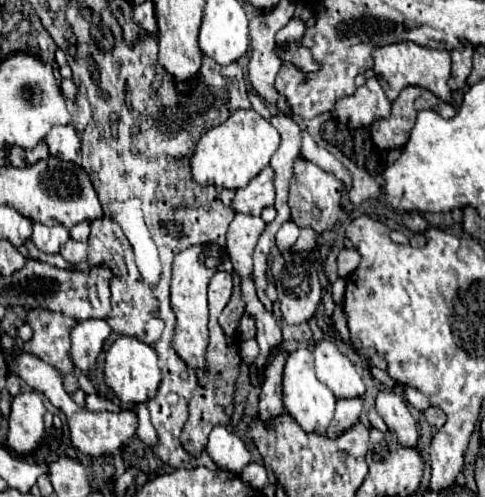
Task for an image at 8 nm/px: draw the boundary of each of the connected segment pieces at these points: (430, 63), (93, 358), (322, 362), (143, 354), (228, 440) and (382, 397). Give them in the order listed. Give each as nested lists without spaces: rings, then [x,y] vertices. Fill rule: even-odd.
[[[397,42],[379,46],[373,50],[373,70],[391,102],[399,96],[399,92],[405,86],[423,86],[443,102],[451,102],[451,90],[447,86],[447,80],[451,76],[451,56],[447,50],[425,48],[415,42]]]
[[[79,320],[79,324],[71,330],[71,358],[83,376],[91,378],[109,334],[111,326],[107,320]]]
[[[331,340],[317,342],[313,354],[315,354],[317,378],[337,398],[353,398],[365,394],[366,387],[355,370],[355,364],[335,346],[335,342]]]
[[[131,336],[117,338],[105,356],[105,382],[121,402],[141,404],[151,400],[157,394],[157,388],[161,382],[157,352],[149,344],[137,338],[131,338]]]
[[[213,430],[209,434],[207,454],[219,468],[229,470],[233,474],[241,474],[241,470],[249,464],[251,458],[249,444],[227,430]]]
[[[381,390],[375,404],[379,416],[385,420],[387,428],[397,434],[401,446],[417,446],[417,422],[411,416],[405,400],[393,390]]]

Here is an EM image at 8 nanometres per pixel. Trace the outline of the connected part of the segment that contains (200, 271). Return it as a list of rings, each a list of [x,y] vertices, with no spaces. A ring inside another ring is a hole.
[[[199,244],[191,246],[175,256],[173,262],[173,282],[171,282],[171,308],[177,316],[173,348],[175,352],[187,362],[187,366],[201,370],[205,366],[205,352],[207,352],[207,284],[215,276],[215,272],[223,270],[227,250],[217,244]]]

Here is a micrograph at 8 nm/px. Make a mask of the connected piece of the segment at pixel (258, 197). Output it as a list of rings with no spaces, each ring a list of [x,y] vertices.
[[[261,170],[245,188],[239,188],[231,208],[241,214],[259,216],[263,208],[275,204],[275,190],[273,190],[273,170]]]

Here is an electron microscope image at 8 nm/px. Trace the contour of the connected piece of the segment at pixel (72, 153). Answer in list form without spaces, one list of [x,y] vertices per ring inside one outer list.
[[[53,126],[45,138],[49,154],[67,162],[75,162],[81,150],[81,140],[73,126]]]

